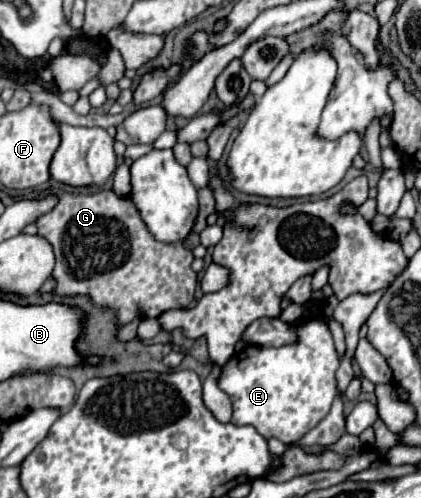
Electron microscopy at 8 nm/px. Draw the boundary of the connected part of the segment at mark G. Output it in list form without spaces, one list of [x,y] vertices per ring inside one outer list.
[[[48,188],[40,192],[40,198],[48,194],[56,194],[58,204],[34,224],[38,228],[38,236],[52,244],[56,256],[56,266],[52,270],[52,278],[56,280],[52,292],[56,296],[88,296],[94,306],[110,308],[116,314],[120,326],[130,324],[138,316],[158,318],[166,310],[186,308],[194,300],[198,278],[190,268],[194,260],[192,250],[188,250],[182,240],[170,244],[158,242],[148,232],[138,208],[130,198],[120,198],[112,190],[100,190],[96,194],[70,194],[60,188]]]

